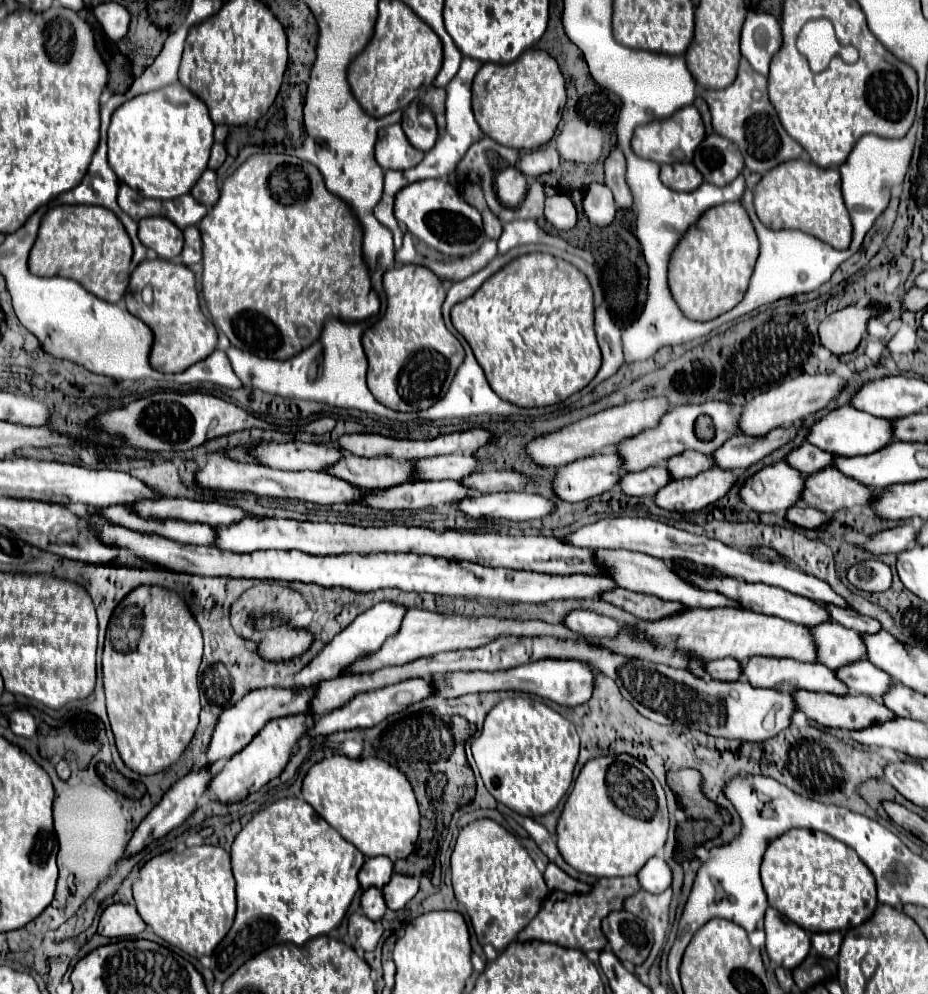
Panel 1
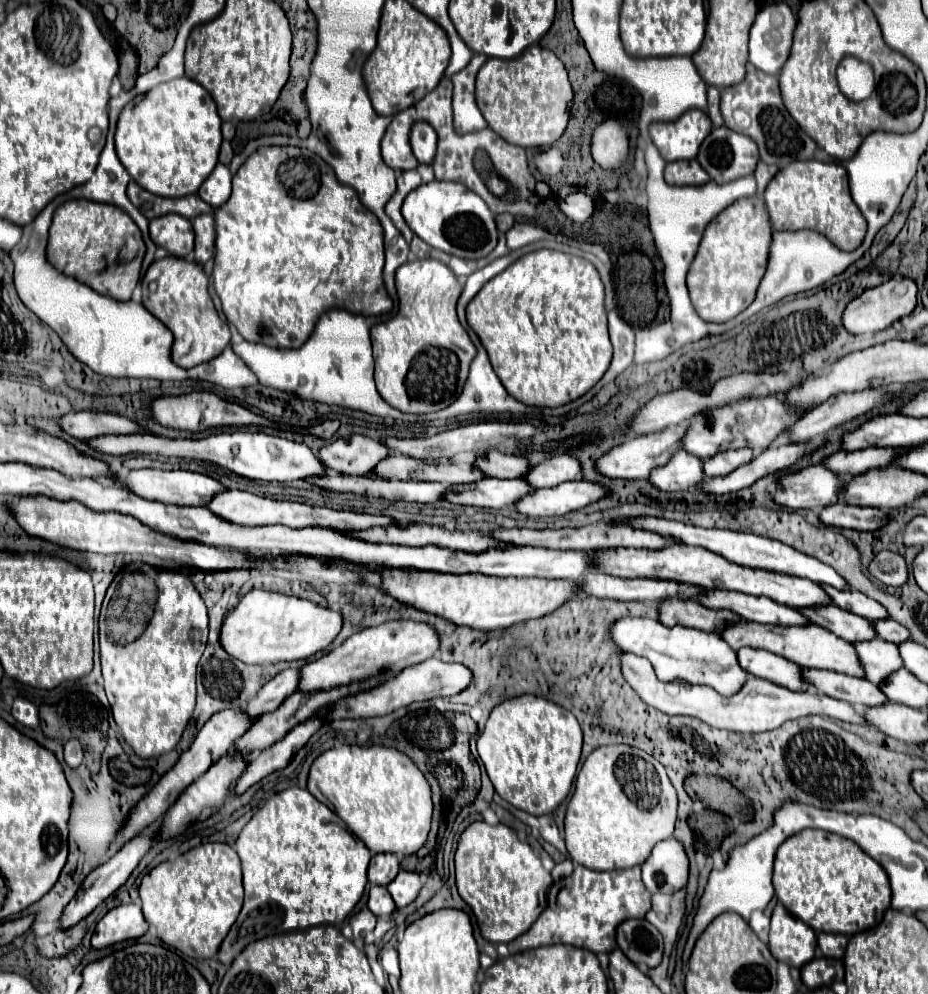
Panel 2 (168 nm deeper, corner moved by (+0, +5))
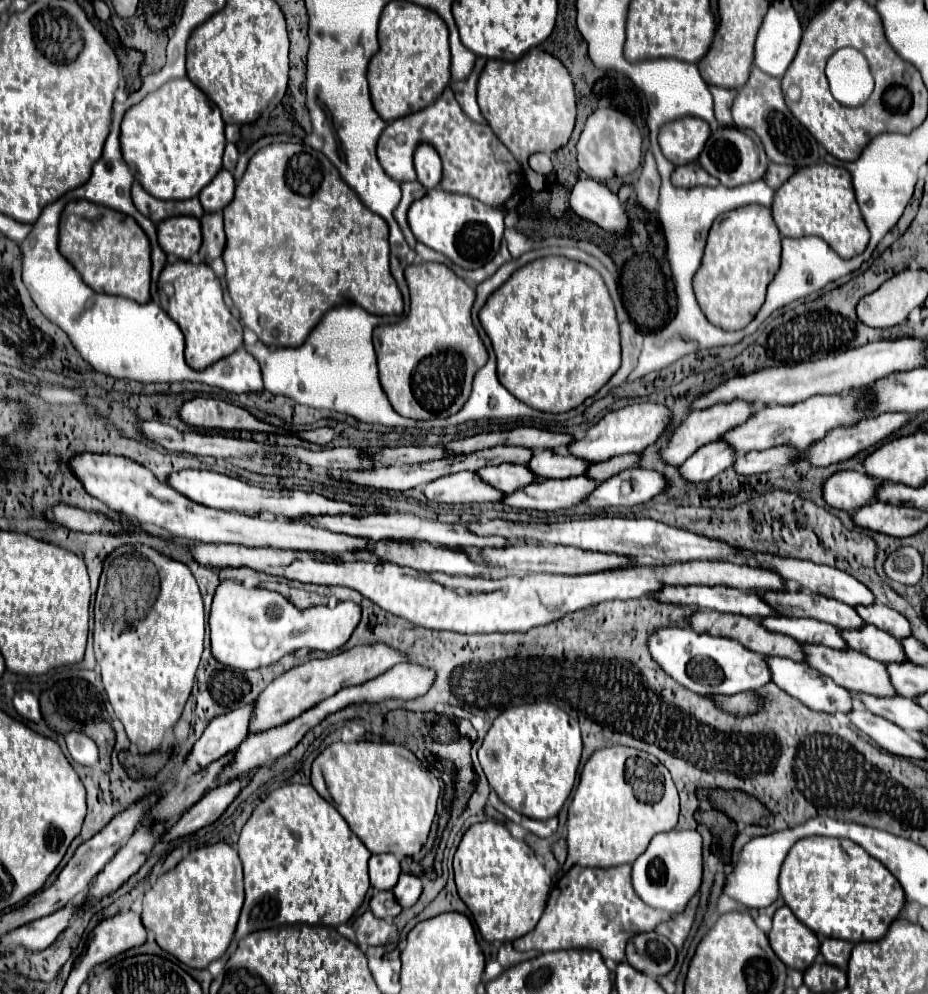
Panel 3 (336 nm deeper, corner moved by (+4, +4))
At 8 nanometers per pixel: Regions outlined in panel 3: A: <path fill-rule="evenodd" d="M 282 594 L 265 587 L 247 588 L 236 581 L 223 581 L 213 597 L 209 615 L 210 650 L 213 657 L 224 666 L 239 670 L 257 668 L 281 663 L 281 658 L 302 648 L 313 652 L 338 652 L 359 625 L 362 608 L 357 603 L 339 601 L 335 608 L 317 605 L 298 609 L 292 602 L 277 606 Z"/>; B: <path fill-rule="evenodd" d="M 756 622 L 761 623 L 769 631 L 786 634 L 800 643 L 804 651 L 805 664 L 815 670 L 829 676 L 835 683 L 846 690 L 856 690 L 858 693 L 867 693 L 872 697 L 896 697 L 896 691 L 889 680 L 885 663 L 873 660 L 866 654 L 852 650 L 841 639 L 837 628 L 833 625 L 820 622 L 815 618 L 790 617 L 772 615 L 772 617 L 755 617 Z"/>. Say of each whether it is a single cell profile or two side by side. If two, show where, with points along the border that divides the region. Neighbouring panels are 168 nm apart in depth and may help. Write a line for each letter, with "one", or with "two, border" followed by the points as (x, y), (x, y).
A: one
B: two, border (800, 643), (823, 644), (832, 648), (847, 647)

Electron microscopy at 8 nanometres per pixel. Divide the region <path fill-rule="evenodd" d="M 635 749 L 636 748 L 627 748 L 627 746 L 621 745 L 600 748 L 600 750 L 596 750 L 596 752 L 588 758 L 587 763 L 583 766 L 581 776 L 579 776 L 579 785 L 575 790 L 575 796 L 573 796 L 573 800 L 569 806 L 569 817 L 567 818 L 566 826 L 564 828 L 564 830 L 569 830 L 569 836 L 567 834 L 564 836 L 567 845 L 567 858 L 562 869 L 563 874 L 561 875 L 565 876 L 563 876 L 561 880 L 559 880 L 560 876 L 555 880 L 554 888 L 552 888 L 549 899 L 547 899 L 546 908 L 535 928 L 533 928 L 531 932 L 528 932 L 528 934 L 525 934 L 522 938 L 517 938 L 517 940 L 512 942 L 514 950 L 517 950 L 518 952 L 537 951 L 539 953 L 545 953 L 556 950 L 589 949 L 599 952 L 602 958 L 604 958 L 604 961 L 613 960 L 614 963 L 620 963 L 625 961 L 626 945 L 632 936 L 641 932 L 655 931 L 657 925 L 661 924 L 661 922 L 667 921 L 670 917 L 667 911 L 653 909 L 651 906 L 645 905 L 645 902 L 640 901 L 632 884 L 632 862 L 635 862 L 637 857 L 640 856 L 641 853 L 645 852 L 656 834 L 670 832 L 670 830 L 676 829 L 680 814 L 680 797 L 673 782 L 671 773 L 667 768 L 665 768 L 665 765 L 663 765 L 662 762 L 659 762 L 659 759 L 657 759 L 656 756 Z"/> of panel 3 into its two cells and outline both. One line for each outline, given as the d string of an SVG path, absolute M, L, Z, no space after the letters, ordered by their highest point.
M621 745L600 748L583 766L564 828L569 836L564 836L567 858L563 872L573 866L632 864L656 834L678 826L680 797L671 773L656 756L635 749Z
M632 864L615 867L581 867L573 866L563 872L563 878L557 878L547 899L546 908L535 928L512 942L514 950L518 952L537 951L539 953L567 949L596 950L605 960L614 963L625 961L628 940L641 932L655 931L661 922L667 921L670 915L667 911L653 909L640 901L632 884Z

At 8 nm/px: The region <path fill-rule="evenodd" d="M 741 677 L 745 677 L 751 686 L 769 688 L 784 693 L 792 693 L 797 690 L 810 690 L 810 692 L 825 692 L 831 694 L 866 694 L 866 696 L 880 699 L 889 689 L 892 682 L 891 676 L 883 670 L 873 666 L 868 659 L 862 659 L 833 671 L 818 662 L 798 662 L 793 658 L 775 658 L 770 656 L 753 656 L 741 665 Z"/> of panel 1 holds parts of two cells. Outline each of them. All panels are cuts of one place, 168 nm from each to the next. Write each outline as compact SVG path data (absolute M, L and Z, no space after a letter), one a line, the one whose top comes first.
M753 656L741 665L741 677L745 677L751 686L769 688L784 693L797 690L810 690L810 692L825 692L831 694L848 694L851 691L835 677L834 671L818 662L798 662L793 658L775 658L770 656Z
M868 659L845 664L837 668L834 674L852 693L866 694L876 699L881 698L892 682L889 674L873 666Z

